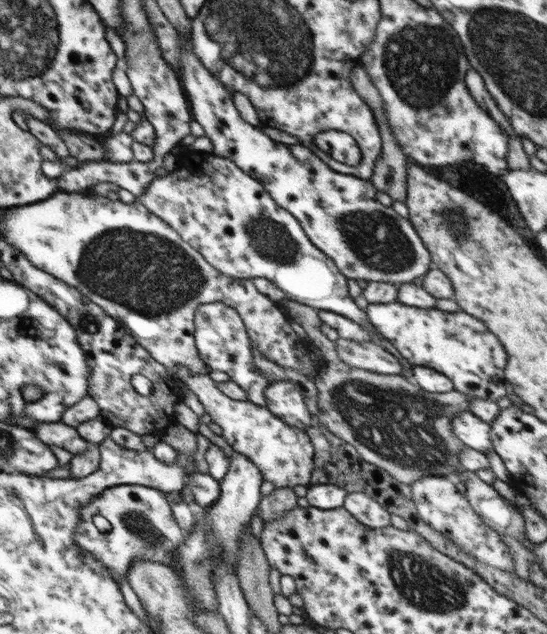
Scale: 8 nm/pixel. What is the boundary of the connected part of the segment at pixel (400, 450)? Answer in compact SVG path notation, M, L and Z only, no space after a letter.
M287 296L277 302L280 311L288 314L291 321L302 325L307 336L321 350L322 366L313 380L319 401L312 407L311 414L348 447L356 450L362 460L376 464L376 468L387 470L397 481L411 485L425 476L443 476L449 478L452 473L464 471L460 456L466 446L460 446L452 437L452 423L460 411L469 411L469 397L456 390L434 393L424 390L416 382L408 381L402 375L378 374L369 370L352 368L339 359L335 351L335 341L330 340L322 331L316 309L292 301Z

